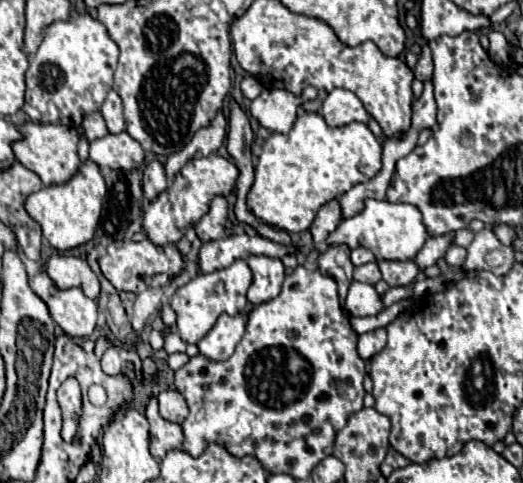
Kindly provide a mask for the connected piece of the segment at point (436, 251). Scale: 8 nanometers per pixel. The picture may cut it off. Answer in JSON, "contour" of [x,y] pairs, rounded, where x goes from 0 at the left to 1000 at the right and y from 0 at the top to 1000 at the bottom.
{"contour":[[[843,484],[839,493],[816,493],[816,501],[813,501],[813,509],[801,518],[801,526],[793,530],[793,547],[801,551],[801,559],[813,559],[816,551],[828,551],[828,547],[836,547],[836,538],[839,534],[847,534],[851,530],[851,522],[855,522],[855,513],[862,509],[862,501],[866,501],[866,484]]]}

